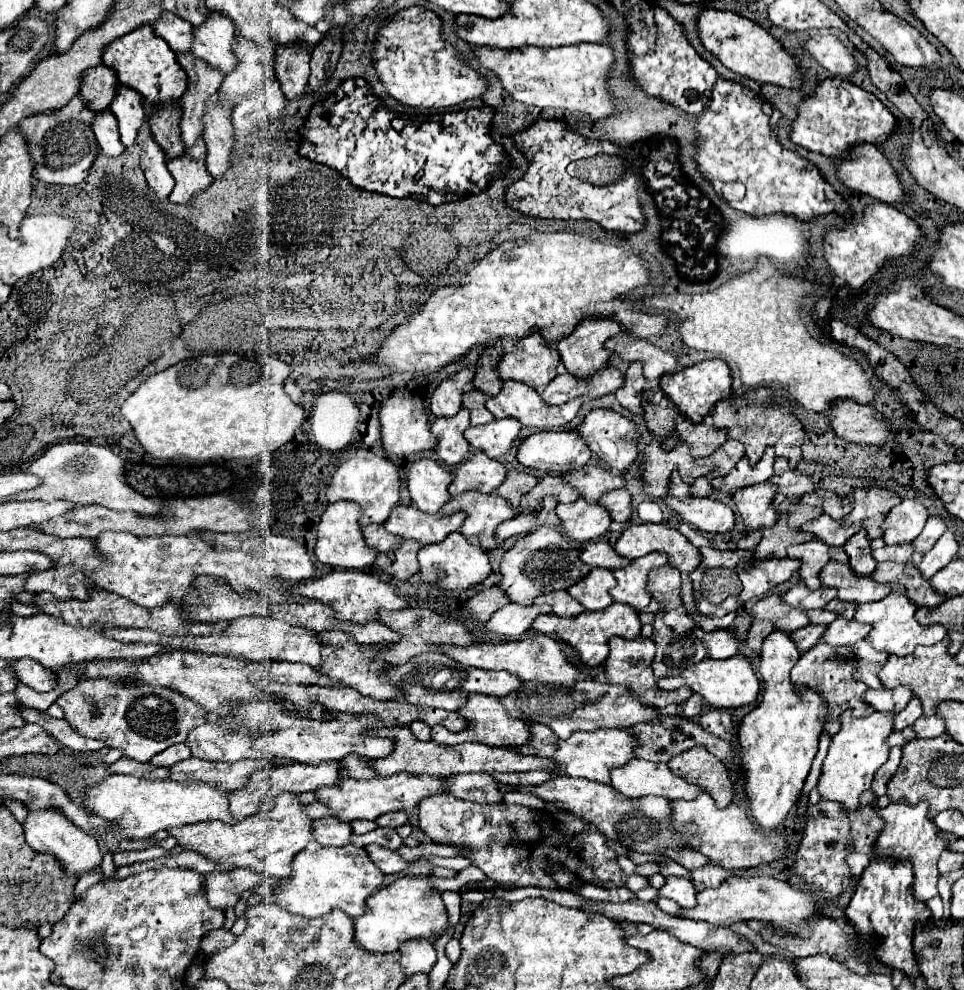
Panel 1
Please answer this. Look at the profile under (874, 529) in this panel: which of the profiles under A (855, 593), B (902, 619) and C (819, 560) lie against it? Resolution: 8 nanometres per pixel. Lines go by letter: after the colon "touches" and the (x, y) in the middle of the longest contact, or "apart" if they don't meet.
A: apart
B: apart
C: apart

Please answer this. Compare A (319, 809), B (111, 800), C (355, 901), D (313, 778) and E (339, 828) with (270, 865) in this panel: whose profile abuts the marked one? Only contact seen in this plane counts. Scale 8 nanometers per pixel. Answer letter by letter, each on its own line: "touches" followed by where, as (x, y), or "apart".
A: touches (308, 814)
B: touches (204, 821)
C: touches (296, 855)
D: touches (283, 792)
E: touches (313, 831)

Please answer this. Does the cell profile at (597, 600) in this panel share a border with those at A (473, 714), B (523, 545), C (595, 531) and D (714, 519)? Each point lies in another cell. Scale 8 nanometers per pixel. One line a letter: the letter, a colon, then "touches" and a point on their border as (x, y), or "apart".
A: apart
B: touches (579, 580)
C: apart
D: apart

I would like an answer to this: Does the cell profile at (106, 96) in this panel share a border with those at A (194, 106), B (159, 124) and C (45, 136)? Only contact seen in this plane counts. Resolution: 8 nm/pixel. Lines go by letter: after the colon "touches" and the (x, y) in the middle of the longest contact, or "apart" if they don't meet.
A: apart
B: apart
C: touches (86, 104)

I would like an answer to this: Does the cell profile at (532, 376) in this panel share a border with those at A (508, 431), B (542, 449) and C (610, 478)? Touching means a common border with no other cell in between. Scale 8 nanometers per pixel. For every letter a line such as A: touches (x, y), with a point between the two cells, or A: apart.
A: apart
B: apart
C: apart

